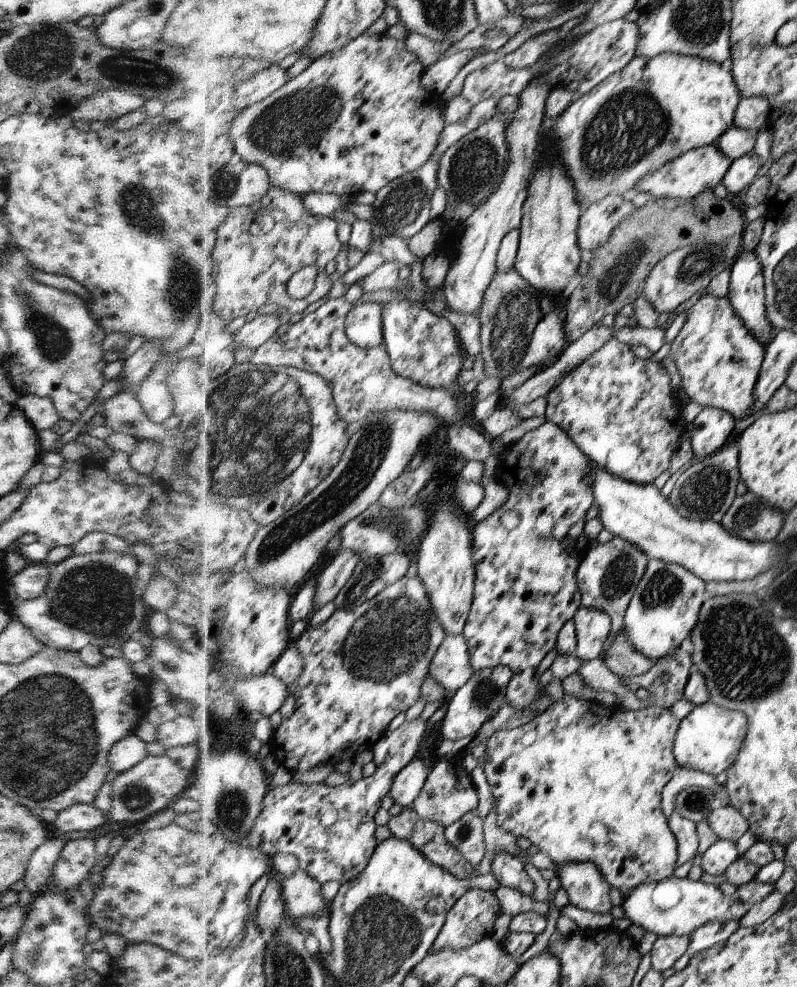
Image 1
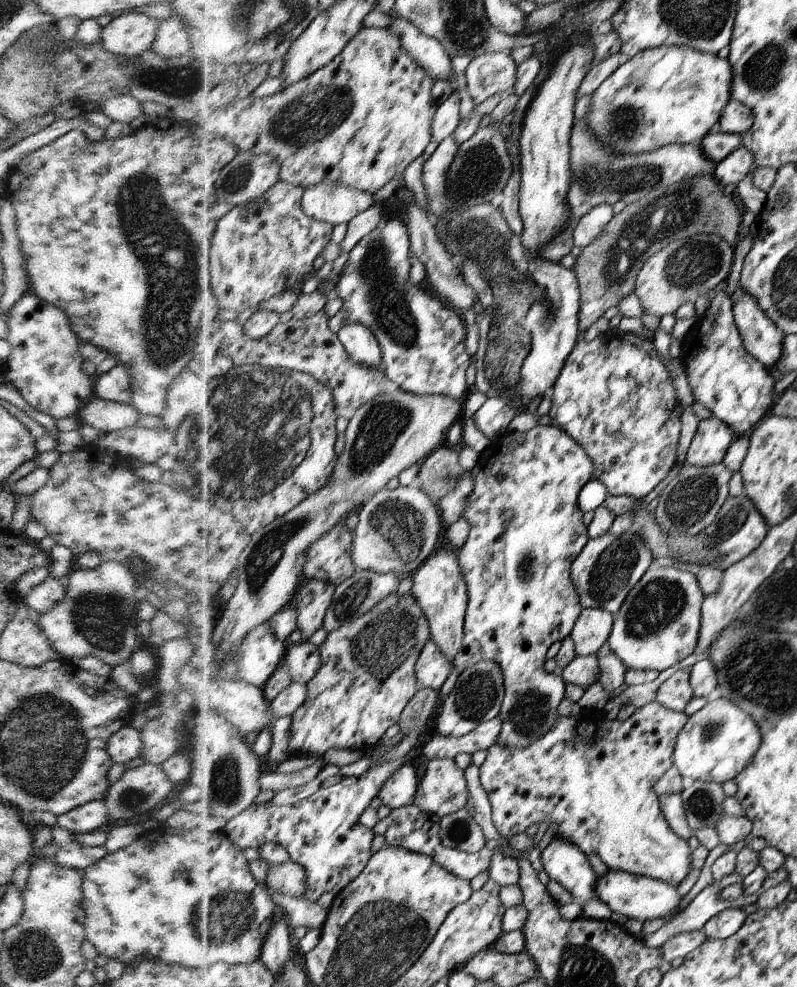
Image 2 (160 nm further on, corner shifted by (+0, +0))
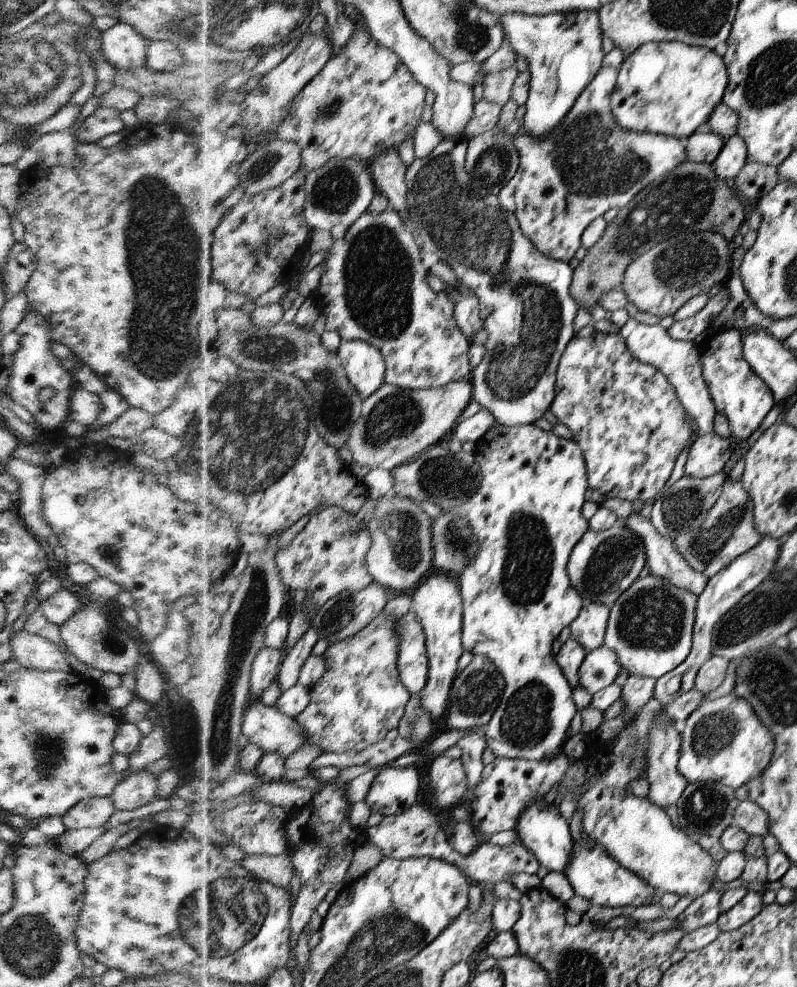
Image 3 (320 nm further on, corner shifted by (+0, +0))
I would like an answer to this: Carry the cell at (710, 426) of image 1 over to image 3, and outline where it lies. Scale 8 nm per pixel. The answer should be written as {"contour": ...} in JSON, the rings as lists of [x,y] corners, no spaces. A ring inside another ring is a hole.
{"contour":[[[714,432],[697,436],[689,448],[685,474],[695,479],[705,479],[718,474],[728,466],[733,454],[733,439],[722,438]]]}

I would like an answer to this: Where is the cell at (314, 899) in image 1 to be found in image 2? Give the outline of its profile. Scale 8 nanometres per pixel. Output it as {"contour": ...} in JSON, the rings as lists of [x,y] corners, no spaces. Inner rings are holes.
{"contour":[[[294,860],[284,864],[270,864],[267,885],[285,895],[304,896],[308,890],[307,870]]]}

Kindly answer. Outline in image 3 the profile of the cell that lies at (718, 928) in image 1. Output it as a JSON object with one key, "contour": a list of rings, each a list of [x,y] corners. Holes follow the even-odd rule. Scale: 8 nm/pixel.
{"contour":[[[748,891],[745,897],[733,906],[727,913],[717,918],[718,926],[722,931],[733,931],[750,922],[761,910],[762,895],[758,892]]]}

